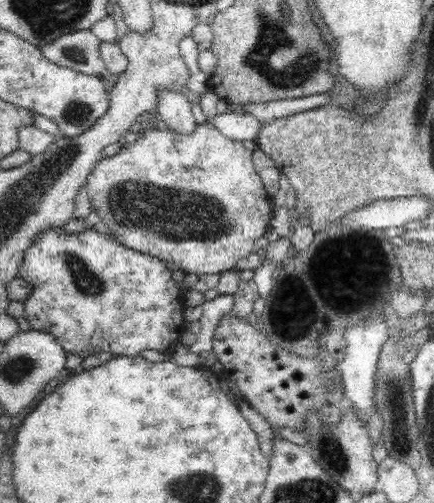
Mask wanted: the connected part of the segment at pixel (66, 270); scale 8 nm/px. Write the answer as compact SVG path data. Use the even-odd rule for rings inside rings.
M65 226L51 227L51 229L44 230L43 233L36 238L32 246L29 246L23 255L22 265L18 272L18 279L29 284L31 293L23 299L24 305L23 316L31 330L47 332L56 337L56 340L64 347L65 354L77 355L82 359L85 357L105 351L111 353L113 356L142 356L141 353L147 350L153 350L163 353L170 353L175 351L181 344L180 336L186 330L186 325L183 323L183 299L181 299L181 291L179 291L179 283L175 283L171 279L169 269L165 267L165 263L161 263L159 258L151 257L151 254L137 253L135 250L126 248L122 243L110 238L110 234L100 231L98 228L89 228L82 232L73 233L71 229L65 230Z

